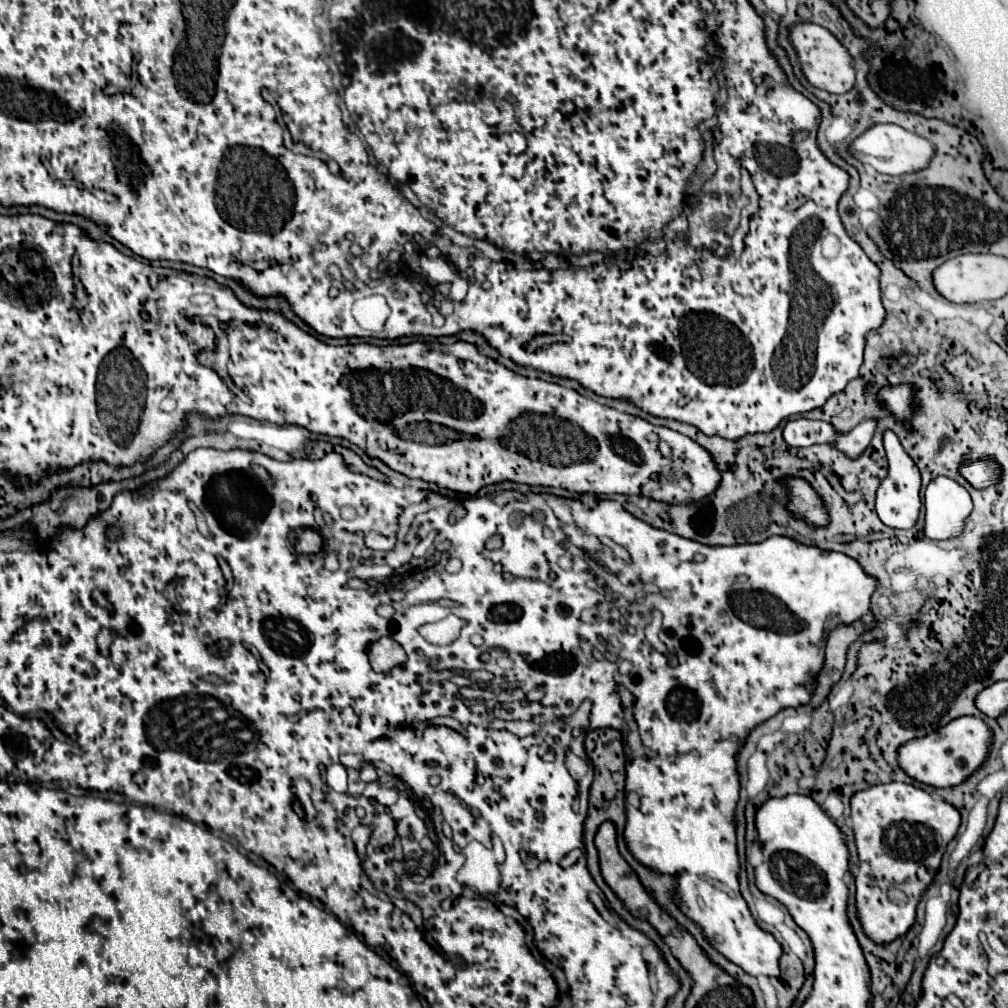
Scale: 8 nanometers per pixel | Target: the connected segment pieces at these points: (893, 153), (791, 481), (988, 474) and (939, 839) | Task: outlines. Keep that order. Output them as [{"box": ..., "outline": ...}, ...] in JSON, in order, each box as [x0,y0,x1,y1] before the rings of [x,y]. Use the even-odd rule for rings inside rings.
[{"box":[848,125,934,175],"outline":[[[872,125],[850,143],[848,151],[860,163],[870,165],[878,173],[886,173],[886,175],[904,175],[904,173],[920,171],[930,163],[934,155],[934,147],[928,139],[918,137],[916,133],[910,133],[898,125]]]},{"box":[786,477,828,527],"outline":[[[788,477],[786,481],[790,487],[788,509],[810,525],[820,525],[820,527],[828,525],[828,513],[816,491],[810,487],[810,483],[800,477]]]},{"box":[958,457,1002,489],"outline":[[[978,457],[978,459],[972,459],[972,461],[960,463],[958,473],[974,489],[986,489],[986,487],[992,487],[992,485],[1000,483],[1002,465],[992,457]]]},{"box":[850,783,960,945],"outline":[[[884,783],[874,785],[864,791],[856,791],[850,797],[850,823],[856,839],[860,869],[856,873],[856,911],[858,919],[862,923],[862,931],[868,939],[876,941],[878,945],[884,945],[888,941],[894,941],[896,937],[902,937],[912,925],[916,915],[916,905],[920,901],[922,889],[926,889],[932,883],[932,877],[936,875],[942,853],[950,839],[954,839],[958,827],[960,827],[960,813],[946,803],[944,799],[934,799],[926,791],[914,785],[906,783]],[[890,889],[904,893],[904,903],[898,903],[896,899],[890,899]]]}]

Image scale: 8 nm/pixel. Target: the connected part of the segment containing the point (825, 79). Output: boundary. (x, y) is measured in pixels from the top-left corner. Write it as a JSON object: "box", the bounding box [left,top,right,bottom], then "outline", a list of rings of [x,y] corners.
{"box":[788,23,854,93],"outline":[[[794,23],[788,29],[788,39],[800,59],[800,69],[804,77],[818,89],[824,89],[828,93],[846,93],[854,87],[854,67],[852,57],[844,49],[844,45],[824,27],[814,23]]]}

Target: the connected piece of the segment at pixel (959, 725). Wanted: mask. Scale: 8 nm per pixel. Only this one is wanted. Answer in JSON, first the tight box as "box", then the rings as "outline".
{"box":[898,717,992,787],"outline":[[[956,717],[948,725],[928,733],[928,737],[916,737],[898,747],[898,765],[900,769],[932,787],[954,787],[960,785],[968,775],[972,775],[988,757],[992,743],[992,733],[988,725],[978,717]]]}

